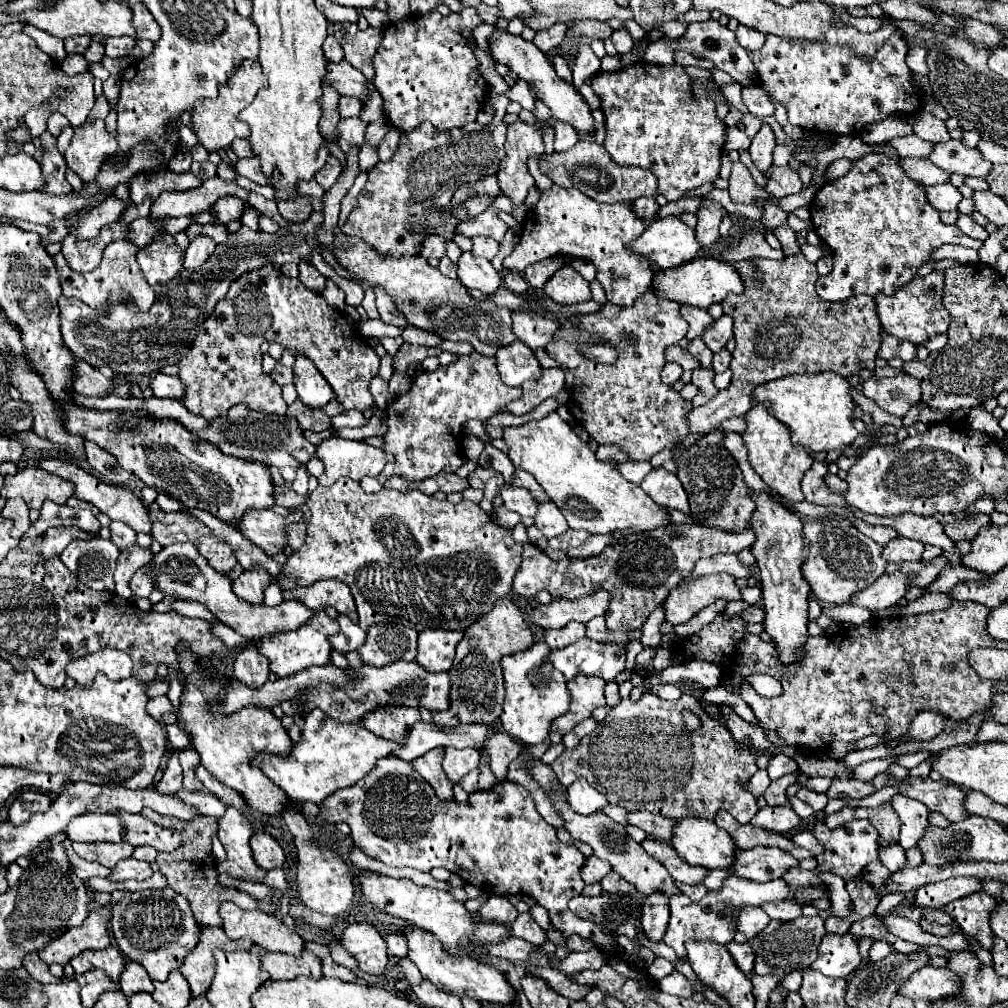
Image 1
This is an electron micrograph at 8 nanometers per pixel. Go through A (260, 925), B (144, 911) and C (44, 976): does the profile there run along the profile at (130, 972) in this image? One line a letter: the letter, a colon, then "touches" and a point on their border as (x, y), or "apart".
A: apart
B: touches (143, 967)
C: apart

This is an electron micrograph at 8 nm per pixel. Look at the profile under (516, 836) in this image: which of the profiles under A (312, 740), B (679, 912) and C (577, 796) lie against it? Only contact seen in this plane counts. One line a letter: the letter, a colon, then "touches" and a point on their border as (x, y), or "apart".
A: touches (355, 782)
B: apart
C: apart

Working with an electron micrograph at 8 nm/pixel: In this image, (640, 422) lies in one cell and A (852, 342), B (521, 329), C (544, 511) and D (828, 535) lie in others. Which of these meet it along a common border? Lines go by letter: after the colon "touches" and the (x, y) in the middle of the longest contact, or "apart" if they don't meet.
A: touches (688, 421)
B: touches (553, 336)
C: apart
D: apart

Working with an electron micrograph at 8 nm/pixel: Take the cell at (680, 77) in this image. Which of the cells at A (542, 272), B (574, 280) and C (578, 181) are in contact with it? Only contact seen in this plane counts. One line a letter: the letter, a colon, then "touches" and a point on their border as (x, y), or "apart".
A: apart
B: apart
C: touches (632, 165)

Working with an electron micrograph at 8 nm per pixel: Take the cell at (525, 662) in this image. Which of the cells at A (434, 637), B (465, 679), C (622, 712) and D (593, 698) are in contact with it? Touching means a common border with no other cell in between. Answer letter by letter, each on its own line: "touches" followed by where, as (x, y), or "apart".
A: apart
B: touches (503, 677)
C: apart
D: touches (568, 707)

